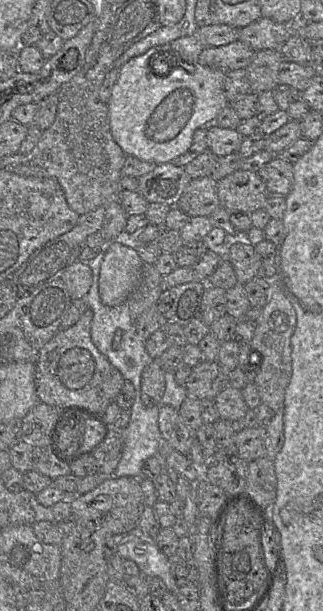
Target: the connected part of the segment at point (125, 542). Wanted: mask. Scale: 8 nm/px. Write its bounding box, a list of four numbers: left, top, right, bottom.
[113,527,177,593]

